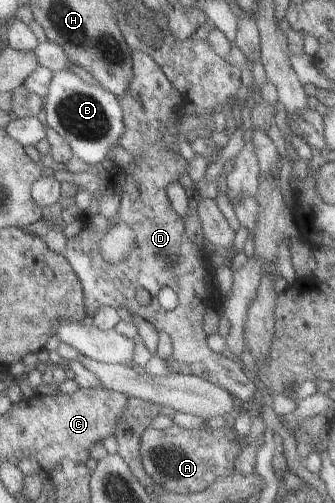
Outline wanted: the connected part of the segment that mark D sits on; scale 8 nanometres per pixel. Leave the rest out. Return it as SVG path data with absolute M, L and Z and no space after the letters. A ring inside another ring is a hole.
M134 50L131 60L132 80L124 94L117 97L125 124L123 135L117 140L117 144L132 152L134 158L132 163L122 168L125 177L119 182L122 184L120 208L110 218L104 218L99 213L83 216L84 226L77 235L67 238L63 255L83 286L88 316L92 317L104 305L127 308L131 314L137 314L151 322L157 332L166 332L170 336L173 350L166 359L166 364L172 373L199 376L221 386L238 402L247 405L259 394L258 388L246 376L237 358L226 352L212 351L208 347L207 335L202 329L204 312L208 308L222 313L224 298L215 285L215 273L212 273L209 261L198 256L195 243L184 230L183 217L176 214L166 196L166 188L190 168L188 161L178 151L180 136L171 116L174 113L175 120L178 120L183 115L184 96L151 56ZM177 111L181 111L181 114L176 114ZM116 224L132 226L136 236L134 248L120 264L106 262L98 250L102 236ZM138 288L146 288L150 292L152 303L149 306L142 306L136 301ZM161 288L172 288L178 296L174 310L166 310L158 303L157 294Z

